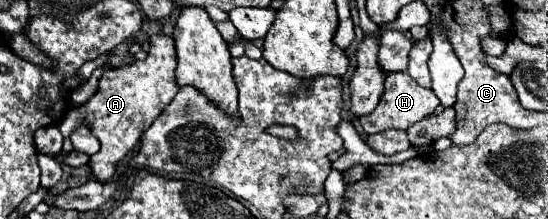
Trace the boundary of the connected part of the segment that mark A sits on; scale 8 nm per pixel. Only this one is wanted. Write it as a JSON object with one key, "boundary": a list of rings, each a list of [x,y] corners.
{"boundary":[[[156,34],[151,36],[146,59],[107,69],[99,81],[99,91],[81,107],[69,109],[61,123],[57,123],[57,127],[63,137],[69,137],[75,127],[79,127],[81,123],[89,123],[93,135],[101,143],[101,149],[89,157],[87,165],[91,167],[95,181],[109,183],[109,179],[115,175],[115,165],[139,143],[141,135],[173,101],[177,91],[179,87],[175,85],[175,43],[167,35]]]}

